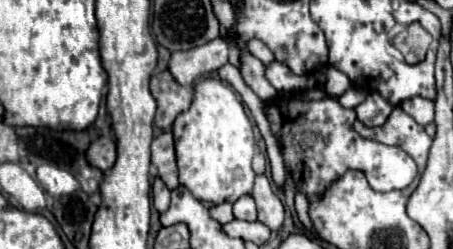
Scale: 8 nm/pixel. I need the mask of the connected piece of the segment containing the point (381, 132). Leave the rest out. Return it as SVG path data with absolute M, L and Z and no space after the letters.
M399 106L393 108L391 116L387 118L387 122L383 126L367 128L357 120L353 124L353 130L363 138L371 138L371 140L377 140L383 144L395 144L395 146L403 148L411 158L415 158L415 162L419 166L419 174L425 170L431 138L427 136L425 128L421 124L417 124L409 114L405 114Z

